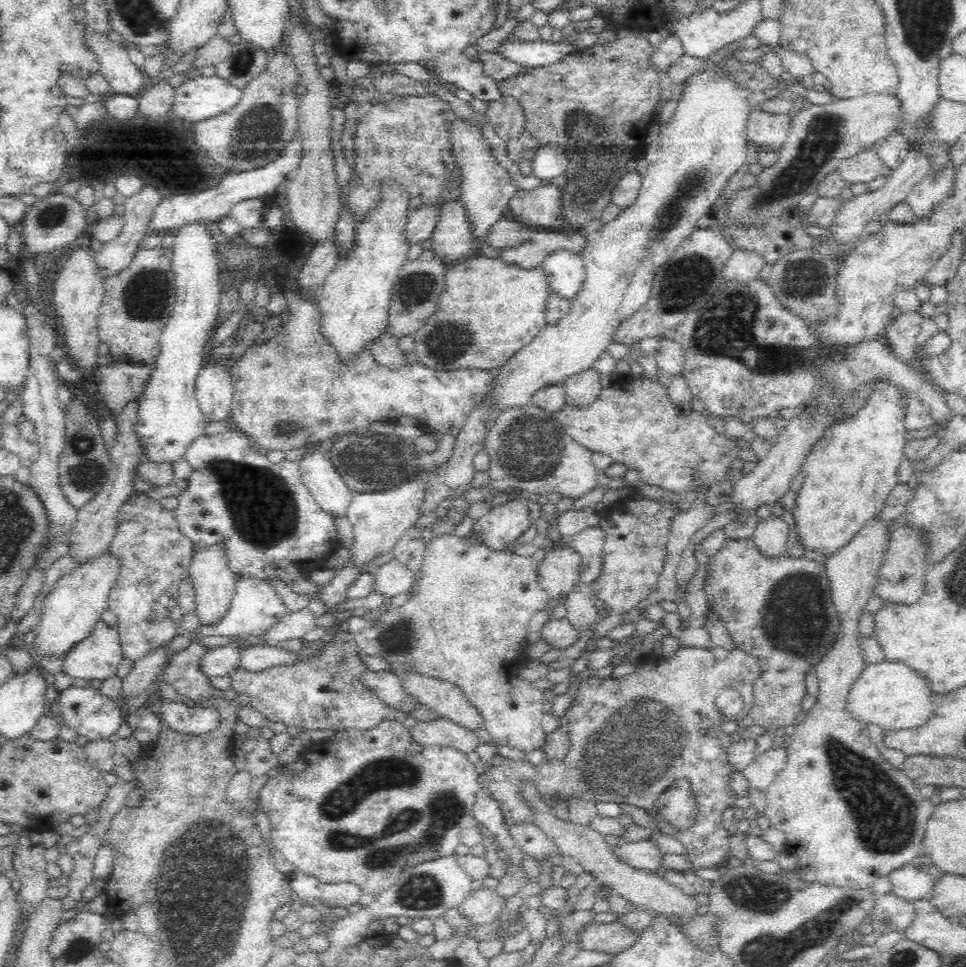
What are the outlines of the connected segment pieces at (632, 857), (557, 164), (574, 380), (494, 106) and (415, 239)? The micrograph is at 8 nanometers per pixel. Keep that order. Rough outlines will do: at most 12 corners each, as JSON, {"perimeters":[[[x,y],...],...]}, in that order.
{"perimeters":[[[656,840],[619,843],[616,857],[638,870],[662,867]],[[561,146],[530,153],[532,174],[542,180],[569,169]],[[593,367],[566,378],[565,404],[585,405],[602,388]],[[502,94],[486,102],[500,140],[519,139],[525,116],[518,100]],[[426,204],[410,213],[403,240],[429,238],[442,205]]]}

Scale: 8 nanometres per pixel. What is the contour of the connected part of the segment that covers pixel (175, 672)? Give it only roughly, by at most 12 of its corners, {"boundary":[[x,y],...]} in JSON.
{"boundary":[[197,642],[176,653],[164,681],[196,705],[210,698],[210,680]]}

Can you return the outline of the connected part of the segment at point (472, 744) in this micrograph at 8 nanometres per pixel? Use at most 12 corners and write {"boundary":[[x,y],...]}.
{"boundary":[[446,717],[417,720],[418,743],[450,745],[469,754],[476,731]]}

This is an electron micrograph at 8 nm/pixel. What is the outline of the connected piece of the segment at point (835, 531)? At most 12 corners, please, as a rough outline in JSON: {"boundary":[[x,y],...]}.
{"boundary":[[878,379],[811,446],[794,514],[826,558],[898,486],[906,389]]}

